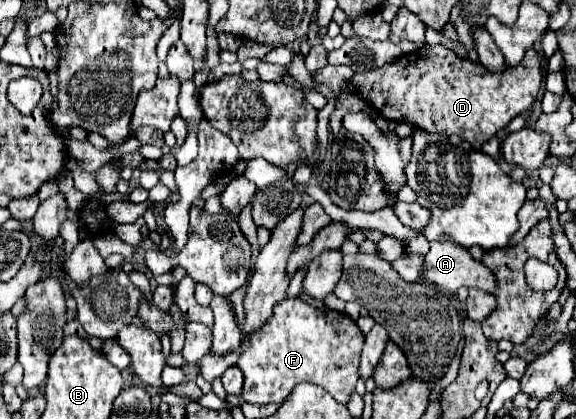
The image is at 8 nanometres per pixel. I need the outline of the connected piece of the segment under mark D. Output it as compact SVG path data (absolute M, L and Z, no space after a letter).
M437 44L421 46L415 52L403 54L397 62L371 72L353 72L349 66L329 64L319 72L319 82L335 88L335 92L339 92L345 82L351 82L357 94L369 100L383 118L409 122L435 134L457 134L479 150L481 144L497 136L511 118L531 108L543 82L543 58L535 46L531 46L517 66L491 72L481 62L461 58L453 50Z

